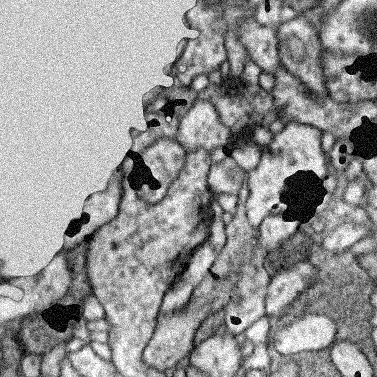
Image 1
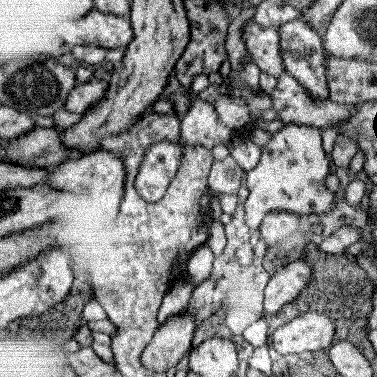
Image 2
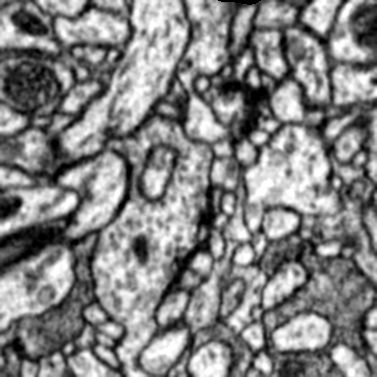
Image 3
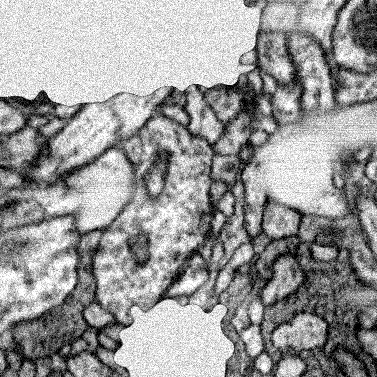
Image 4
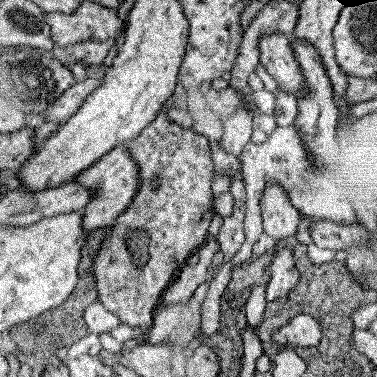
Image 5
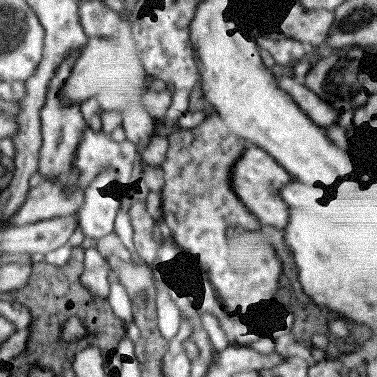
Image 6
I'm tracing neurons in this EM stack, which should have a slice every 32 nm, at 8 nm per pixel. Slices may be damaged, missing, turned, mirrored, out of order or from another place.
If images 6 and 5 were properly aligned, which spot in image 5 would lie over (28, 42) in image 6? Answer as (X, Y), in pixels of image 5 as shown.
(348, 42)

